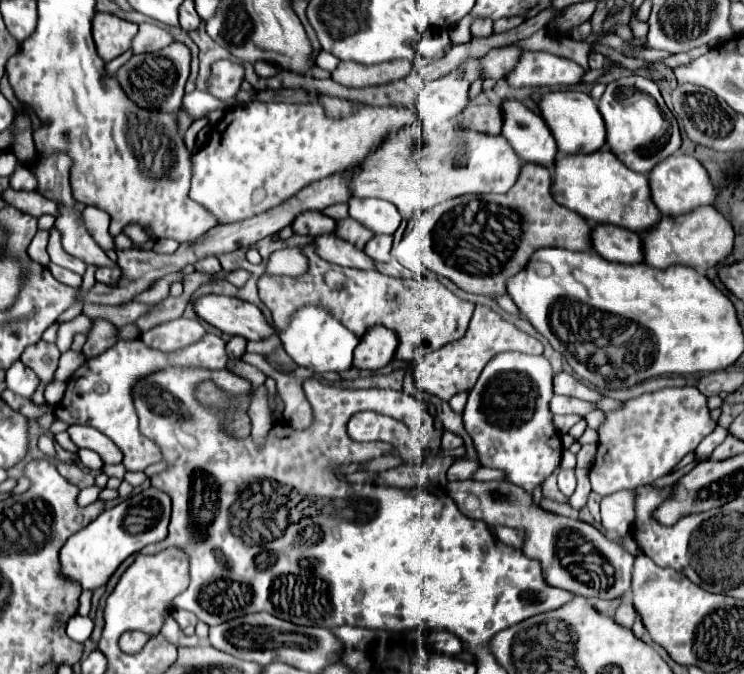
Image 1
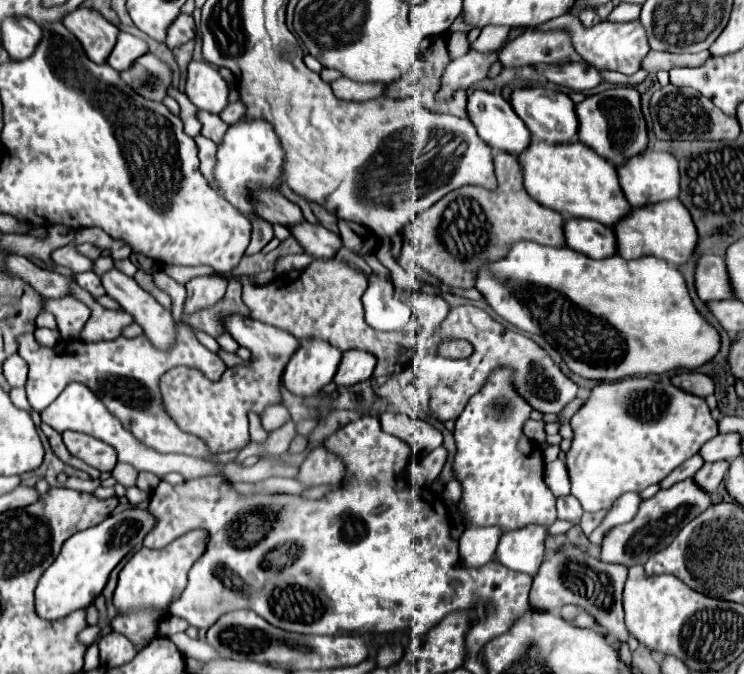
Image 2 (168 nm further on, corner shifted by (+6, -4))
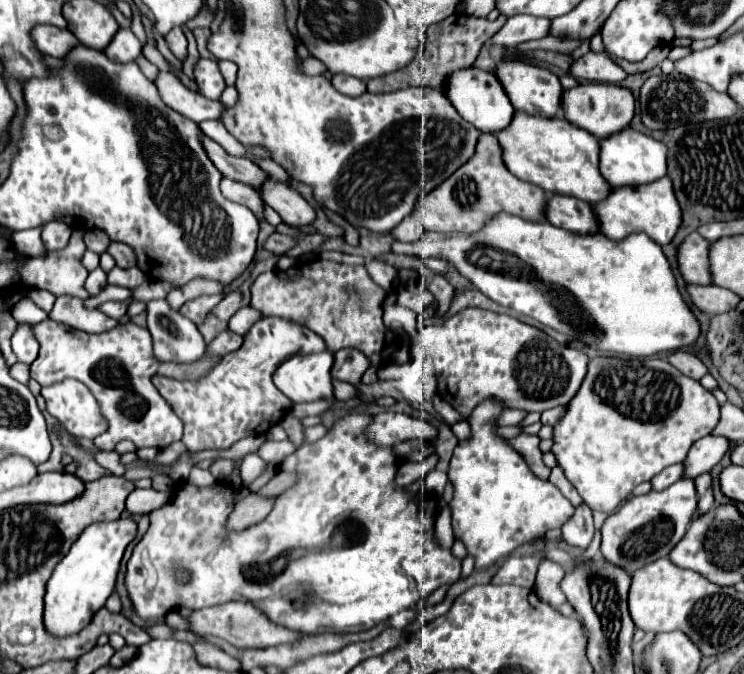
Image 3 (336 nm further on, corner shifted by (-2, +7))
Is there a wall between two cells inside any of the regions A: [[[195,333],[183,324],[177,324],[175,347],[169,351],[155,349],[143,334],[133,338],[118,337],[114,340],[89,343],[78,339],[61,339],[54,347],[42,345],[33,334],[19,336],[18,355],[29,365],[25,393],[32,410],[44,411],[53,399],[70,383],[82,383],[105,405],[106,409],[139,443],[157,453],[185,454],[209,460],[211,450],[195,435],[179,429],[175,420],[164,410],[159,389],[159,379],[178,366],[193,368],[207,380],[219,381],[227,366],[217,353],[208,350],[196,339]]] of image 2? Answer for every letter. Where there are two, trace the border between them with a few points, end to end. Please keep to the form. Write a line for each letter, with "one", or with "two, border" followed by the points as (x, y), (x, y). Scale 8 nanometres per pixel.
A: one

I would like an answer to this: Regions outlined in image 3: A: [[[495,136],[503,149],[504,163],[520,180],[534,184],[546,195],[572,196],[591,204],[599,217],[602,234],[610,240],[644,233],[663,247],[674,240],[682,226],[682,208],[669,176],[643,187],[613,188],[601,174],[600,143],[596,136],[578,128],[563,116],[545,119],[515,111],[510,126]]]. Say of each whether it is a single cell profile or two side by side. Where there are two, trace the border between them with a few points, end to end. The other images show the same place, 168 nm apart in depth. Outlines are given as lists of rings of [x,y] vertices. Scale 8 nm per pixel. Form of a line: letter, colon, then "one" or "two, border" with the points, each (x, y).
A: two, border (613, 188), (610, 194), (594, 207)

